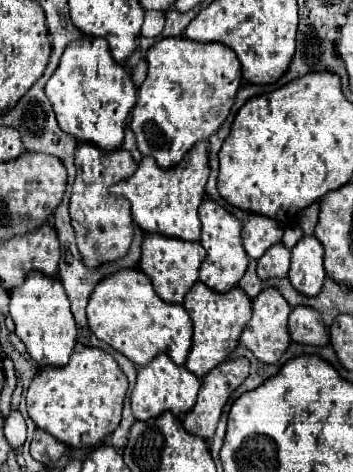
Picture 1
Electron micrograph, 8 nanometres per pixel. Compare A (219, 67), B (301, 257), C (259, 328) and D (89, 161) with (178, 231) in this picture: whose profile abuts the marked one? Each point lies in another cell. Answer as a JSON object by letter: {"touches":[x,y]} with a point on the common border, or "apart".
{"A":{"touches":[175,163]},"B":"apart","C":"apart","D":{"touches":[123,195]}}

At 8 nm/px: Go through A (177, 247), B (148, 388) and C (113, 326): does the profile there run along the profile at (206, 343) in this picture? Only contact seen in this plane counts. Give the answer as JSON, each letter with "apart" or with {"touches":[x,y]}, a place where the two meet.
{"A":{"touches":[188,290]},"B":{"touches":[192,372]},"C":{"touches":[192,331]}}

